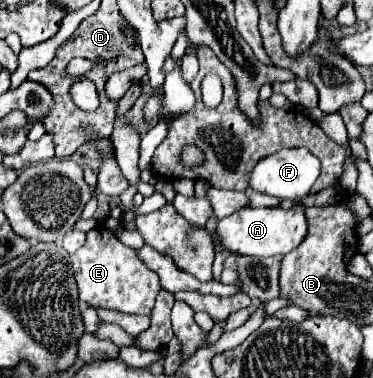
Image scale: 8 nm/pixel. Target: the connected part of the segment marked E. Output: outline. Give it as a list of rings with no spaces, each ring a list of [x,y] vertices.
[[[104,226],[86,232],[86,244],[72,256],[72,270],[80,300],[86,304],[114,308],[126,314],[152,314],[156,296],[160,292],[158,276],[138,258],[138,250],[124,246],[116,234]]]

